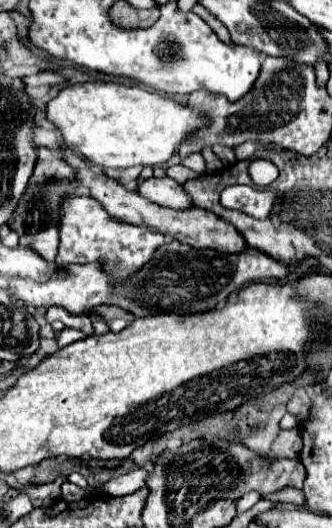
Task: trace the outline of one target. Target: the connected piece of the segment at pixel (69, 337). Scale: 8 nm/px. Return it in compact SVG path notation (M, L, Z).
M54 321L52 327L54 327L54 331L58 333L58 347L66 347L66 345L70 345L70 343L74 343L74 341L86 339L86 335L84 335L82 331L78 331L78 329L68 329L68 327L64 327L62 321Z

